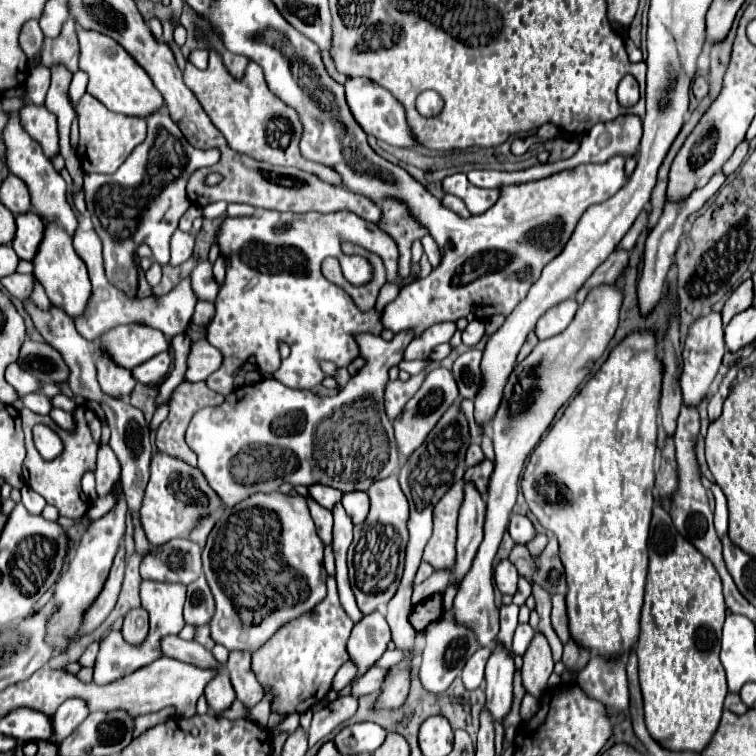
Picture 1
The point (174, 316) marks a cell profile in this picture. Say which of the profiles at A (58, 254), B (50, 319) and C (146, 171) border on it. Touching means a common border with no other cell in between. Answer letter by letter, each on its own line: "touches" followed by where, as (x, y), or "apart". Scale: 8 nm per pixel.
A: touches (87, 273)
B: touches (79, 333)
C: touches (104, 268)

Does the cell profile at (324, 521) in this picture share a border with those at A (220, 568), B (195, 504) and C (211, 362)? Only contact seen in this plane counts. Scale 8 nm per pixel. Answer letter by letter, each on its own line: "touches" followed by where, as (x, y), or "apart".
A: touches (314, 523)
B: apart
C: apart

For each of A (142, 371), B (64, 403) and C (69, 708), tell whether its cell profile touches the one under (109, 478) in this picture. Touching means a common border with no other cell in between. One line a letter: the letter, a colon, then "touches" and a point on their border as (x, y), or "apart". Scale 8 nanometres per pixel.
A: apart
B: apart
C: apart

